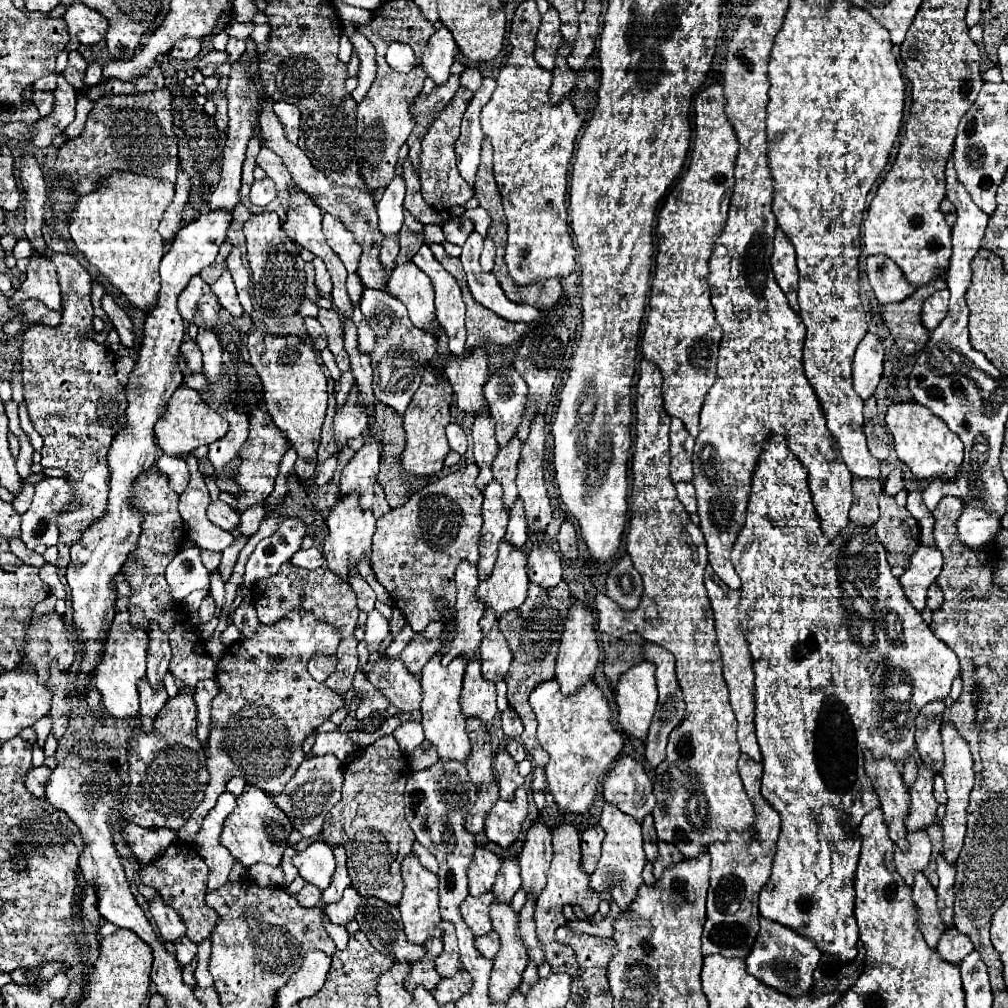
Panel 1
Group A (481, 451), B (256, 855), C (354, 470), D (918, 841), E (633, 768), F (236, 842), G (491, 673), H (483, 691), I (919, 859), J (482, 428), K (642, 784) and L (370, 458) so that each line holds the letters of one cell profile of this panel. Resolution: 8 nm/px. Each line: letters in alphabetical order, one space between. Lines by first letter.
A J
B F
C L
D I
E K
G
H

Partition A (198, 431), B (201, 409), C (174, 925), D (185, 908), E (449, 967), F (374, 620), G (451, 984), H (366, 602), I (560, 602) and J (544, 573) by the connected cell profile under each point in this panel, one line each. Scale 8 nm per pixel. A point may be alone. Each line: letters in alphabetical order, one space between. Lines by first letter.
A B
C
D
E
F
G
H
I
J

